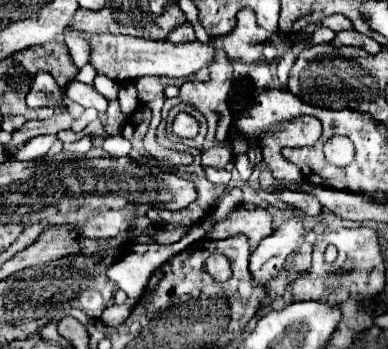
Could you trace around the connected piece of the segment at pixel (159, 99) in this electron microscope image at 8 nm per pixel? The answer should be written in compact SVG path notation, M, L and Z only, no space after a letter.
M141 77L141 79L135 79L133 85L137 87L137 93L139 93L139 101L143 105L149 105L149 109L153 109L153 113L159 113L161 107L163 107L163 101L165 101L165 87L167 85L177 85L181 87L185 83L185 79L167 79L167 77Z

